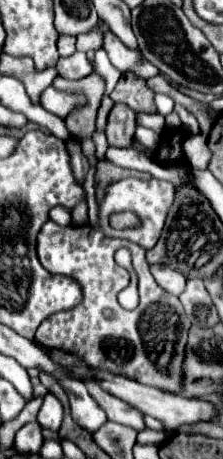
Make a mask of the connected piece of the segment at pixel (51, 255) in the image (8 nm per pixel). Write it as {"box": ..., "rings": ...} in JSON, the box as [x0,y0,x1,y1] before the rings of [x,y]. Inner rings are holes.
{"box":[35,219,191,391],"rings":[[[49,219],[37,235],[37,257],[51,275],[75,277],[83,291],[83,299],[77,307],[53,313],[39,325],[35,333],[37,345],[73,353],[95,369],[125,375],[161,391],[181,391],[191,321],[187,319],[179,299],[165,293],[153,281],[143,247],[125,239],[107,237],[101,229],[91,225],[61,227]],[[119,247],[131,251],[131,265],[139,281],[139,307],[133,311],[127,311],[117,303],[117,295],[131,283],[129,271],[119,267],[113,259]]]}

